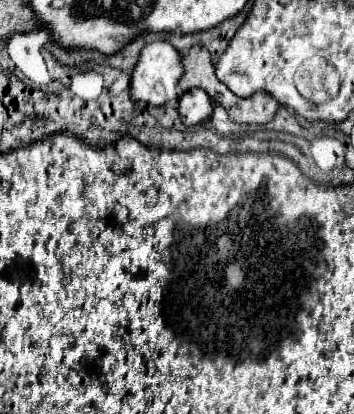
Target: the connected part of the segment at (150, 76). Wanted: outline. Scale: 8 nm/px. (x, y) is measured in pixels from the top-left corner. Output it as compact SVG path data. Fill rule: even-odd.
M152 42L144 46L140 60L132 72L132 82L130 82L132 98L146 106L166 106L168 102L178 100L178 82L182 74L184 74L182 58L174 50L174 46L170 42Z

